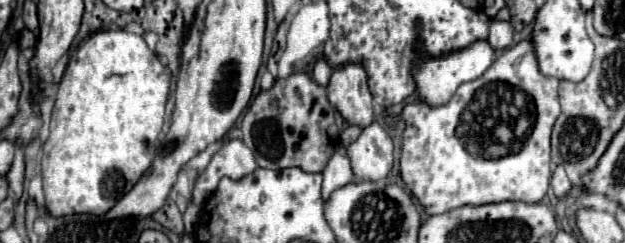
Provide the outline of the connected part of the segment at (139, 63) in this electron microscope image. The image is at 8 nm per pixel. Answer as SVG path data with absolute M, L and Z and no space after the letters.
M99 30L95 34L91 34L79 48L77 52L69 58L67 70L61 78L61 82L57 84L57 96L55 96L55 106L53 106L53 114L51 114L51 126L49 126L49 138L43 144L43 190L45 190L45 202L47 202L47 210L51 216L67 216L67 214L105 214L107 210L111 210L111 206L123 196L127 194L127 190L131 190L131 186L135 186L135 182L141 178L141 174L151 166L151 160L155 156L157 150L157 140L163 128L163 120L165 120L165 102L169 96L169 74L165 72L163 64L159 66L159 58L155 52L151 52L143 40L143 36L137 34L129 34L127 30Z

